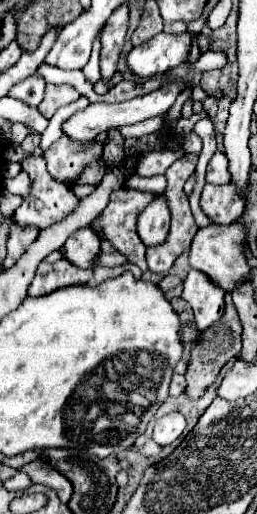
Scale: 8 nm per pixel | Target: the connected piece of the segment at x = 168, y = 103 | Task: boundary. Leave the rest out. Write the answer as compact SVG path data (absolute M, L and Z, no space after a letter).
M171 82L171 84L165 84L163 88L155 90L155 92L149 92L145 96L139 96L139 98L133 98L133 100L127 100L127 102L119 102L119 104L105 104L105 102L99 102L99 104L89 104L85 110L73 114L65 124L63 124L63 132L69 134L69 138L73 140L91 140L99 134L103 134L105 130L109 130L111 126L125 126L125 124L135 124L135 122L141 122L141 120L147 120L151 116L163 116L175 102L175 98L185 90L189 88L189 84L185 82Z

